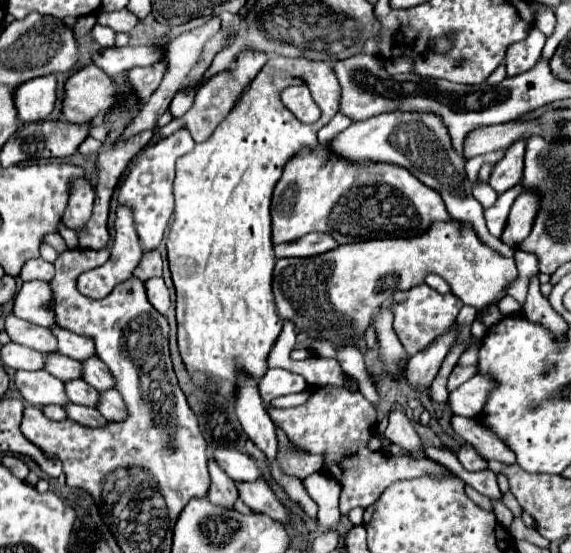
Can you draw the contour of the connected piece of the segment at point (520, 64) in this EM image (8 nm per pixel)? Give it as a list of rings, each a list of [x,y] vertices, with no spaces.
[[[530,28],[528,36],[522,42],[516,42],[514,46],[510,46],[506,52],[508,76],[522,74],[522,72],[530,70],[538,62],[544,42],[546,42],[546,36],[538,28]]]

